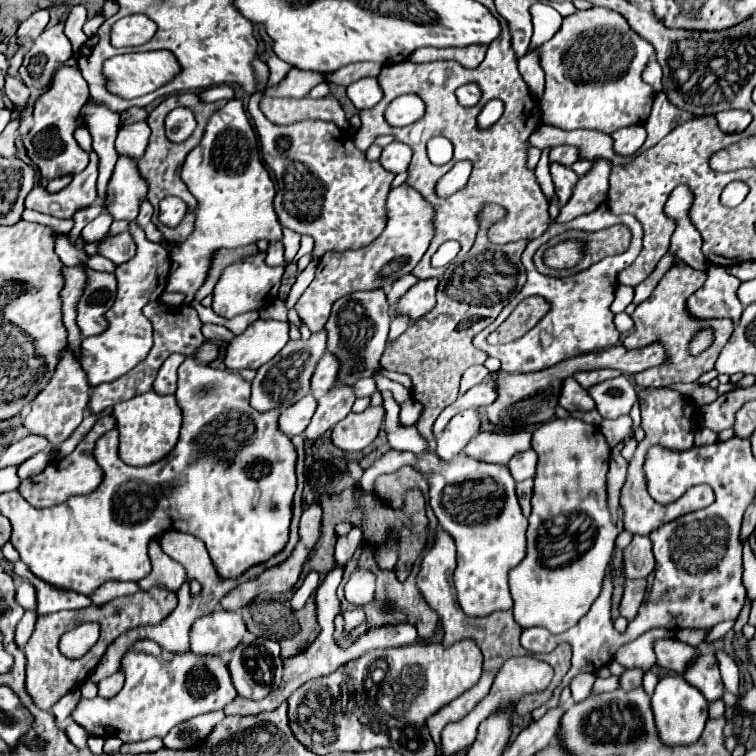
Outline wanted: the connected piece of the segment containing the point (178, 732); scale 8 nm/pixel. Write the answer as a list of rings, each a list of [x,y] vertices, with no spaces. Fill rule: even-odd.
[[[208,713],[208,715],[198,715],[190,721],[184,721],[176,725],[166,737],[164,745],[170,749],[192,749],[202,745],[212,729],[224,719],[224,713]]]

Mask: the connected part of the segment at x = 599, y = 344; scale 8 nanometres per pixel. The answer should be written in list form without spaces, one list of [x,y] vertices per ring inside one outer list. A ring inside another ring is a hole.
[[[602,203],[596,211],[592,213],[586,213],[586,215],[580,215],[568,223],[552,223],[552,227],[540,237],[540,239],[532,239],[524,253],[522,253],[522,263],[526,267],[526,273],[528,273],[528,281],[526,285],[522,287],[522,291],[502,309],[502,313],[496,317],[494,323],[490,323],[484,331],[480,331],[476,337],[474,337],[474,345],[488,353],[490,357],[496,357],[500,359],[502,363],[502,369],[508,371],[508,373],[532,373],[532,371],[540,371],[540,369],[548,369],[564,359],[570,359],[570,357],[576,357],[576,355],[582,355],[582,353],[590,353],[590,351],[598,351],[598,349],[606,349],[606,347],[612,347],[616,345],[620,333],[616,331],[612,319],[614,319],[614,313],[610,311],[610,305],[612,305],[612,299],[614,299],[614,289],[616,289],[616,277],[618,277],[618,271],[626,269],[640,253],[640,247],[642,247],[642,235],[636,235],[636,227],[642,227],[642,225],[634,225],[638,223],[632,215],[612,215],[612,211],[608,209],[606,203]],[[616,223],[622,223],[626,227],[630,227],[632,231],[632,245],[630,249],[624,253],[624,255],[616,255],[616,257],[606,257],[604,261],[600,263],[594,263],[590,269],[582,271],[582,273],[576,273],[572,277],[566,277],[566,279],[552,279],[552,277],[546,277],[546,275],[540,275],[532,263],[532,255],[534,251],[546,243],[550,237],[558,235],[558,233],[564,233],[568,229],[582,229],[582,231],[600,231],[604,227],[610,227],[610,225],[616,225]],[[526,295],[542,295],[544,299],[548,299],[552,303],[552,309],[546,313],[544,319],[538,321],[536,327],[532,327],[526,335],[522,335],[520,339],[516,339],[514,343],[506,343],[506,345],[488,345],[486,343],[486,337],[490,335],[490,331],[494,331],[510,313],[512,309],[526,297]]]

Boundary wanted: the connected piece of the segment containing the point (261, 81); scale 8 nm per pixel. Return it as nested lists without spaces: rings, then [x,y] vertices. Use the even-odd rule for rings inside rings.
[[[256,59],[254,69],[256,69],[256,75],[258,75],[258,91],[262,91],[266,87],[266,81],[268,81],[268,67],[266,67],[264,61]]]

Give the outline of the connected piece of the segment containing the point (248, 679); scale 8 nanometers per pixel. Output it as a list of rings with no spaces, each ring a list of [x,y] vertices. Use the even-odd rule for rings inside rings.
[[[256,637],[256,643],[240,643],[232,651],[230,675],[240,697],[264,699],[268,693],[280,687],[282,681],[282,659],[280,645],[274,639]]]

